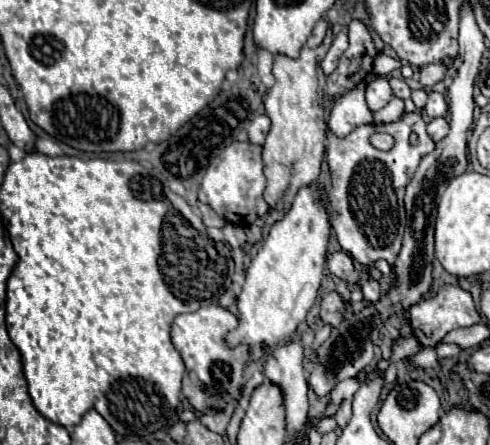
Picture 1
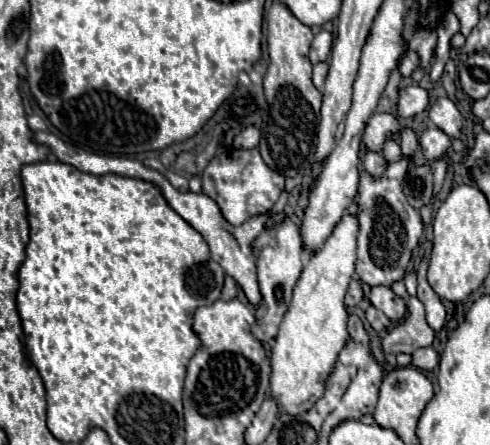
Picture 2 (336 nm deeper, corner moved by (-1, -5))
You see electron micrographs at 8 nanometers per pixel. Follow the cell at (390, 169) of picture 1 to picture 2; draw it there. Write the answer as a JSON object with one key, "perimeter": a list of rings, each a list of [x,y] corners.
{"perimeter":[[[404,156],[398,162],[388,162],[382,176],[372,176],[364,168],[360,170],[360,194],[358,194],[358,262],[356,274],[368,286],[390,286],[404,278],[412,250],[418,246],[424,232],[420,212],[414,210],[402,194],[402,180],[408,174],[410,158]]]}

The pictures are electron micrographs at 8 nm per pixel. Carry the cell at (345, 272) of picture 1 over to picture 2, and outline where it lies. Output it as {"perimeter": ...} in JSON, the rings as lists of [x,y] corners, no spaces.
{"perimeter":[[[374,286],[370,290],[368,300],[372,302],[372,306],[376,306],[378,310],[382,310],[392,322],[402,320],[406,316],[406,312],[408,312],[406,302],[402,304],[402,298],[396,296],[388,286]]]}

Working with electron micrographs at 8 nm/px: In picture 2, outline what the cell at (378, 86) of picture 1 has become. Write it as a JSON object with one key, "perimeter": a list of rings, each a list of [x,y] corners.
{"perimeter":[[[404,86],[398,90],[398,116],[412,118],[426,110],[428,92],[420,86]]]}

